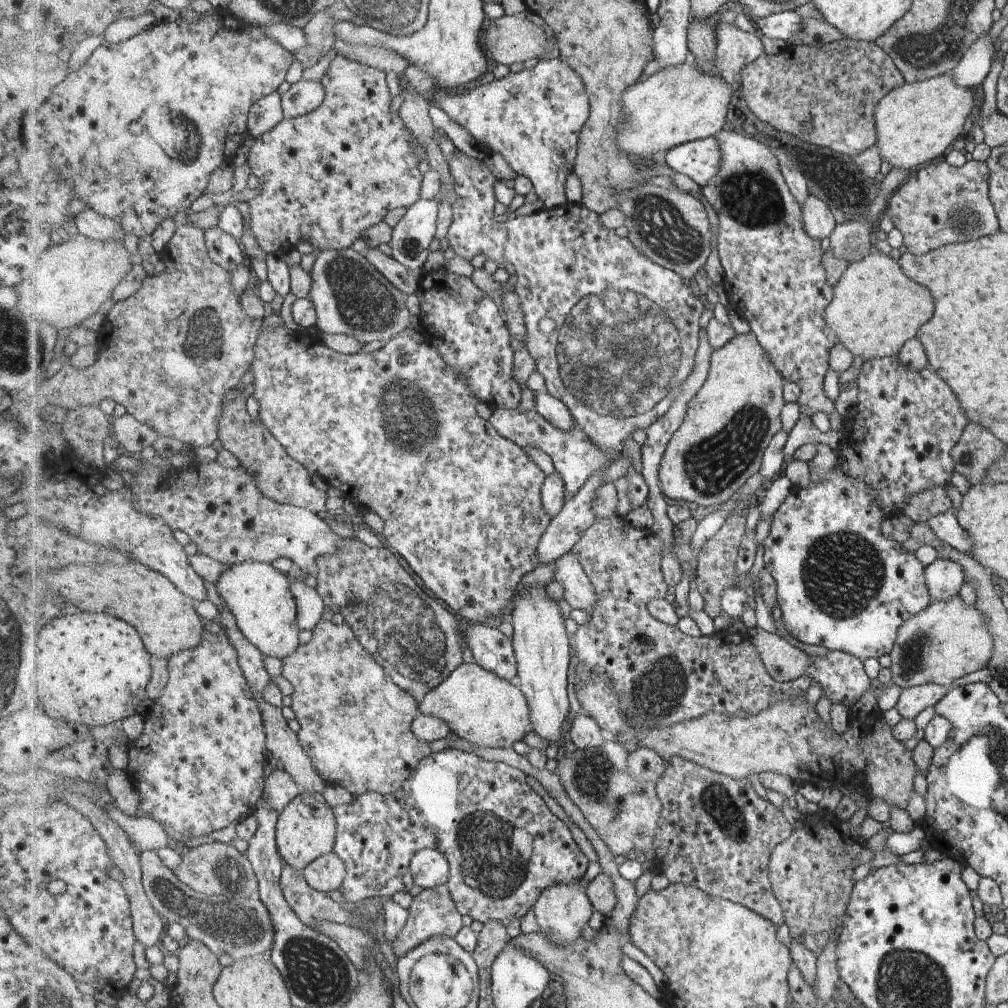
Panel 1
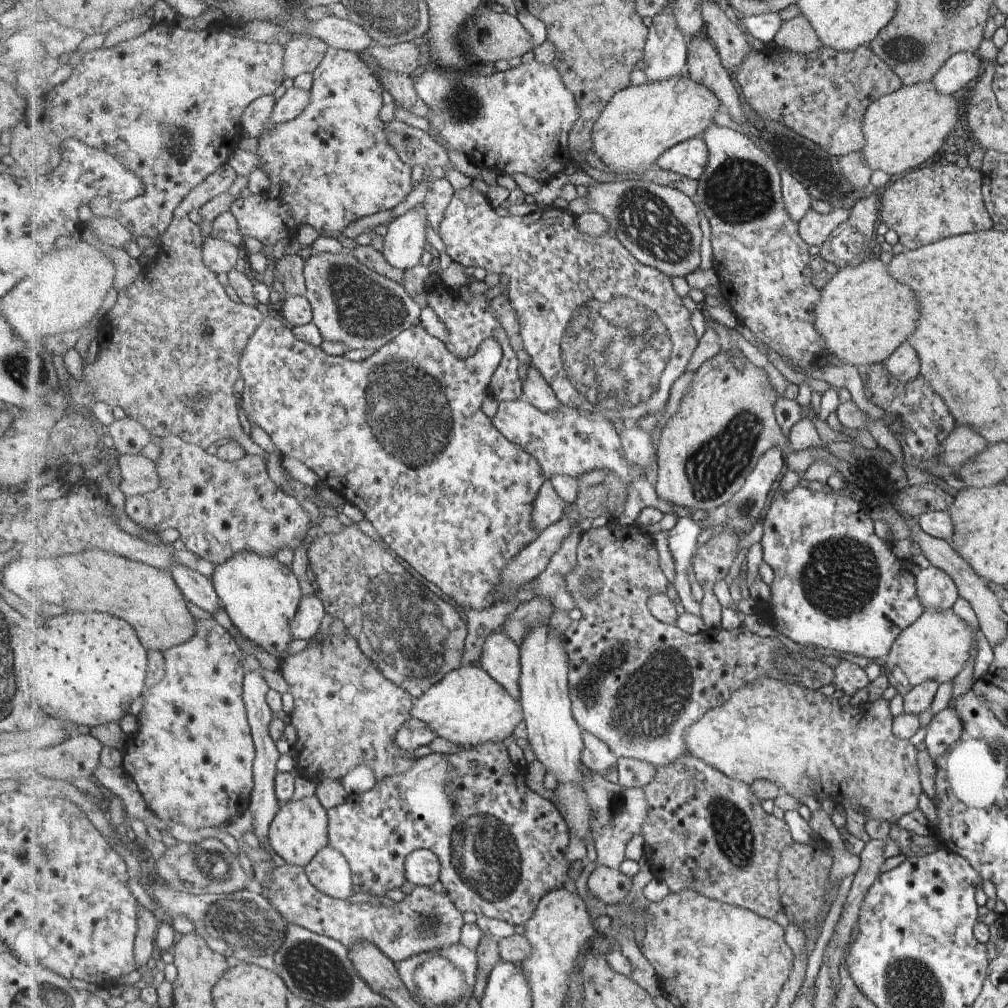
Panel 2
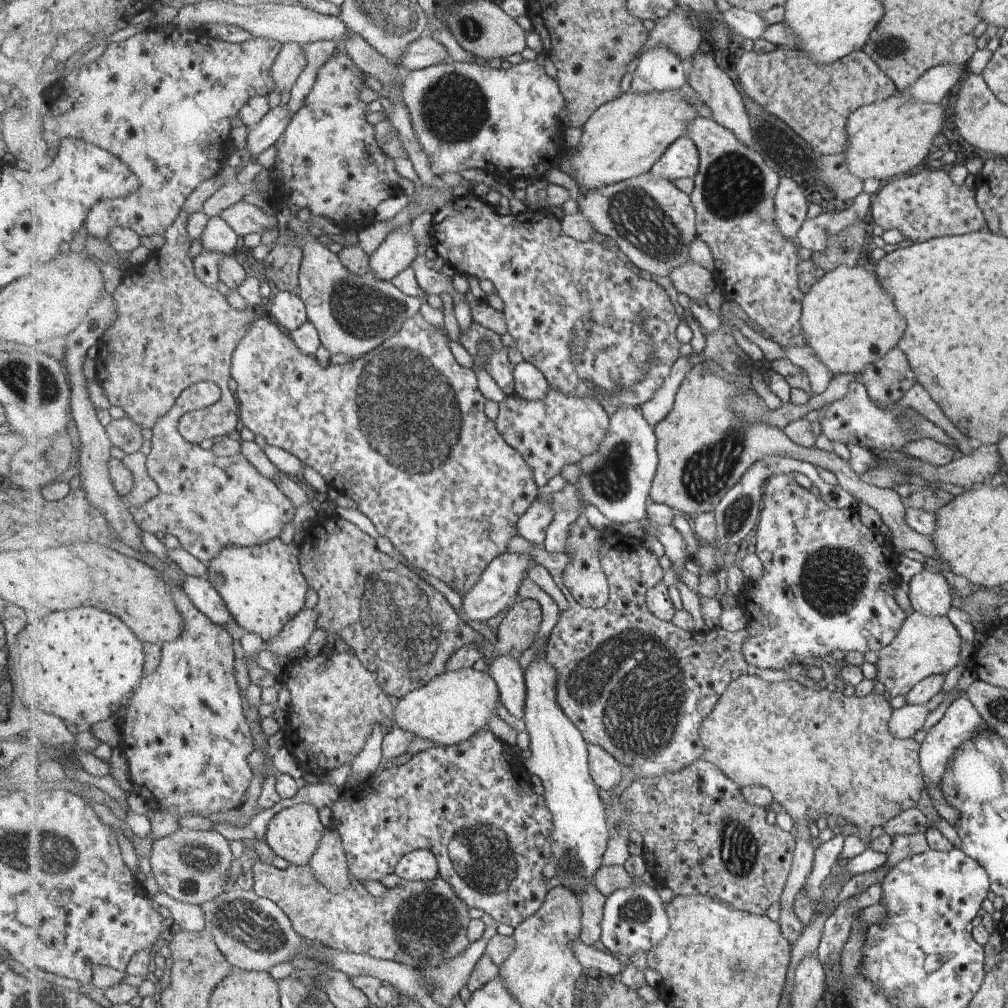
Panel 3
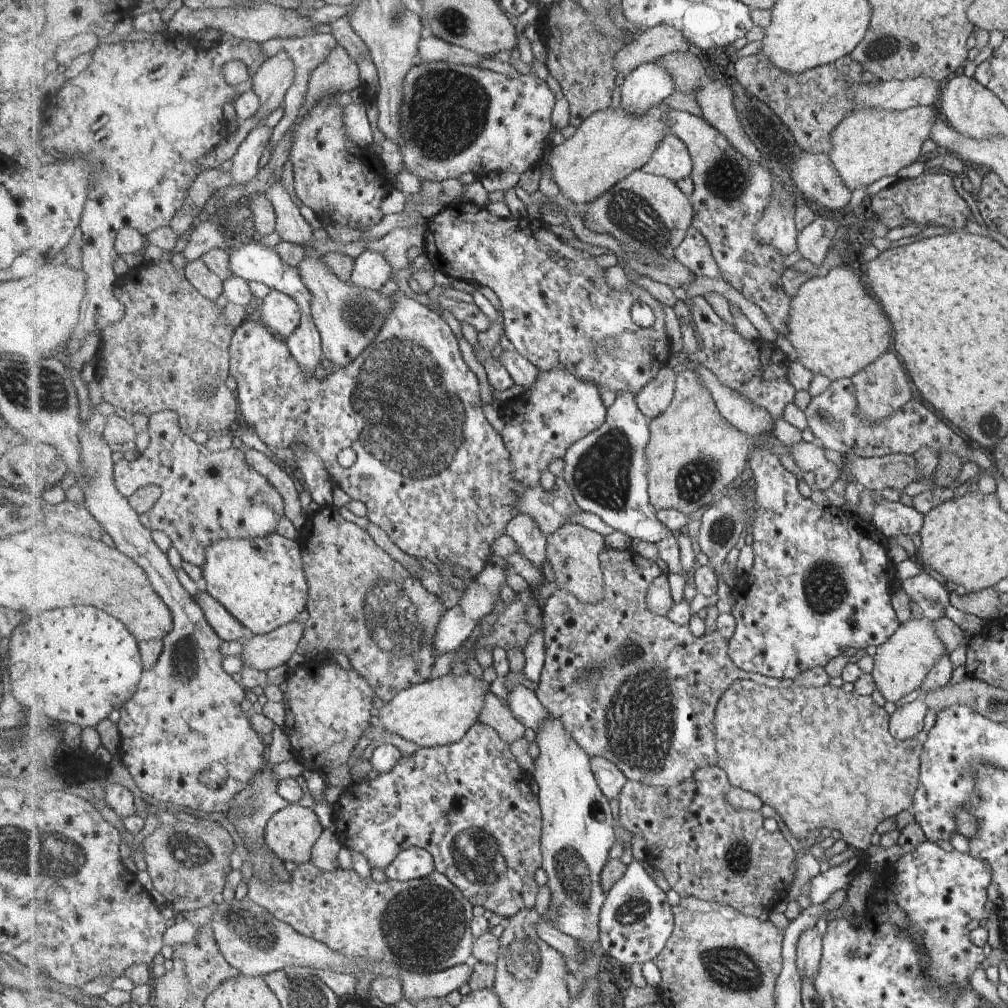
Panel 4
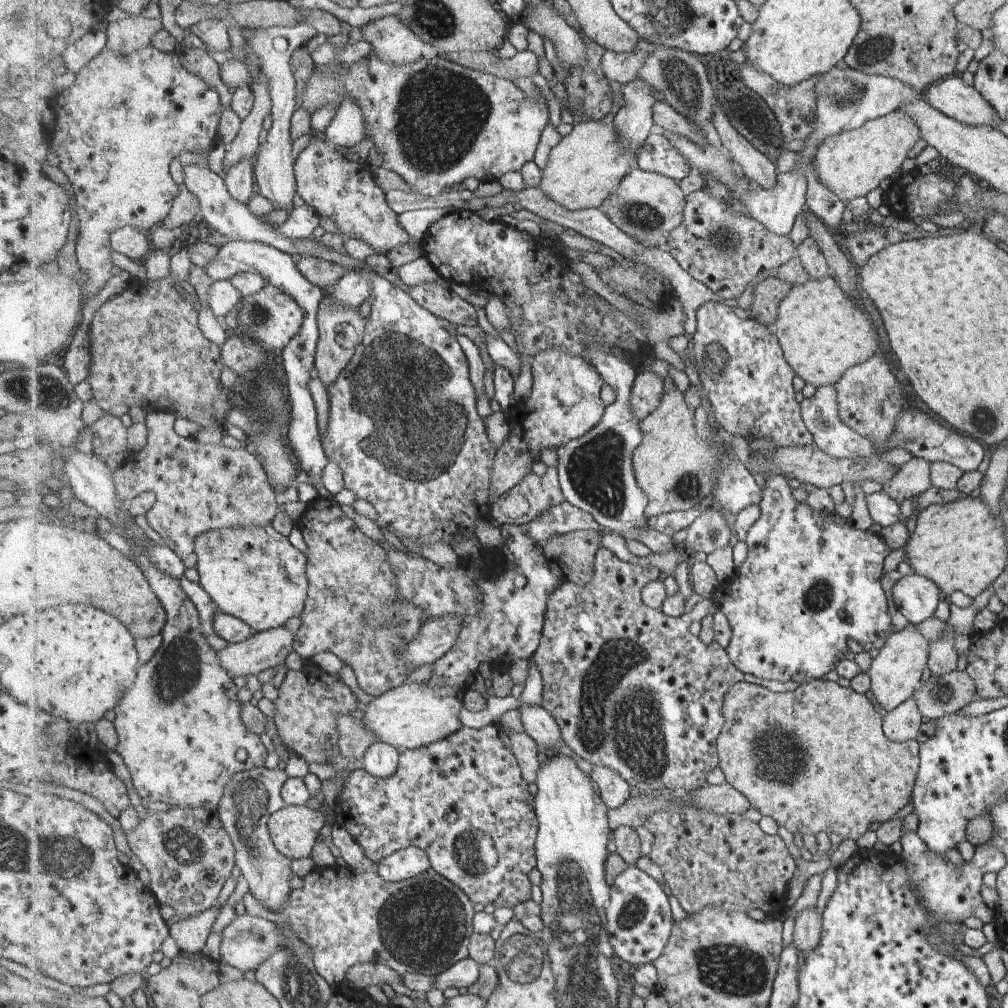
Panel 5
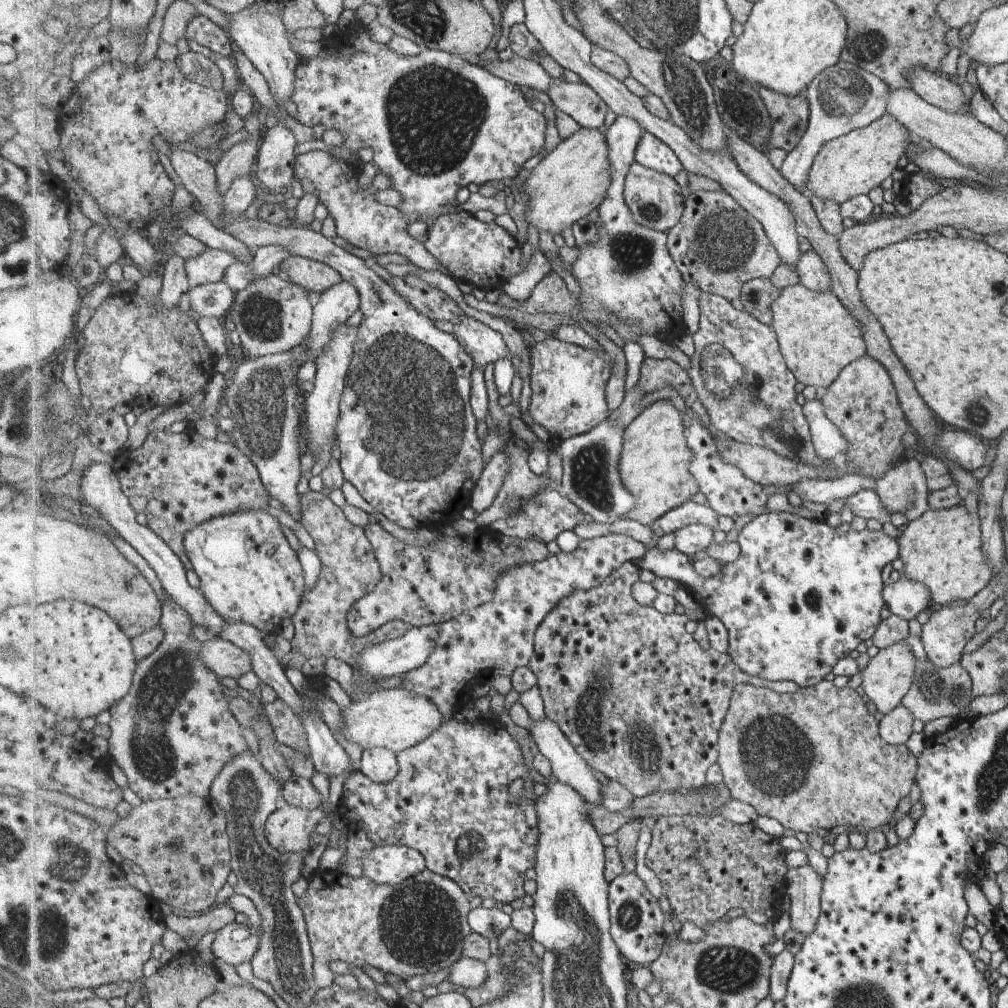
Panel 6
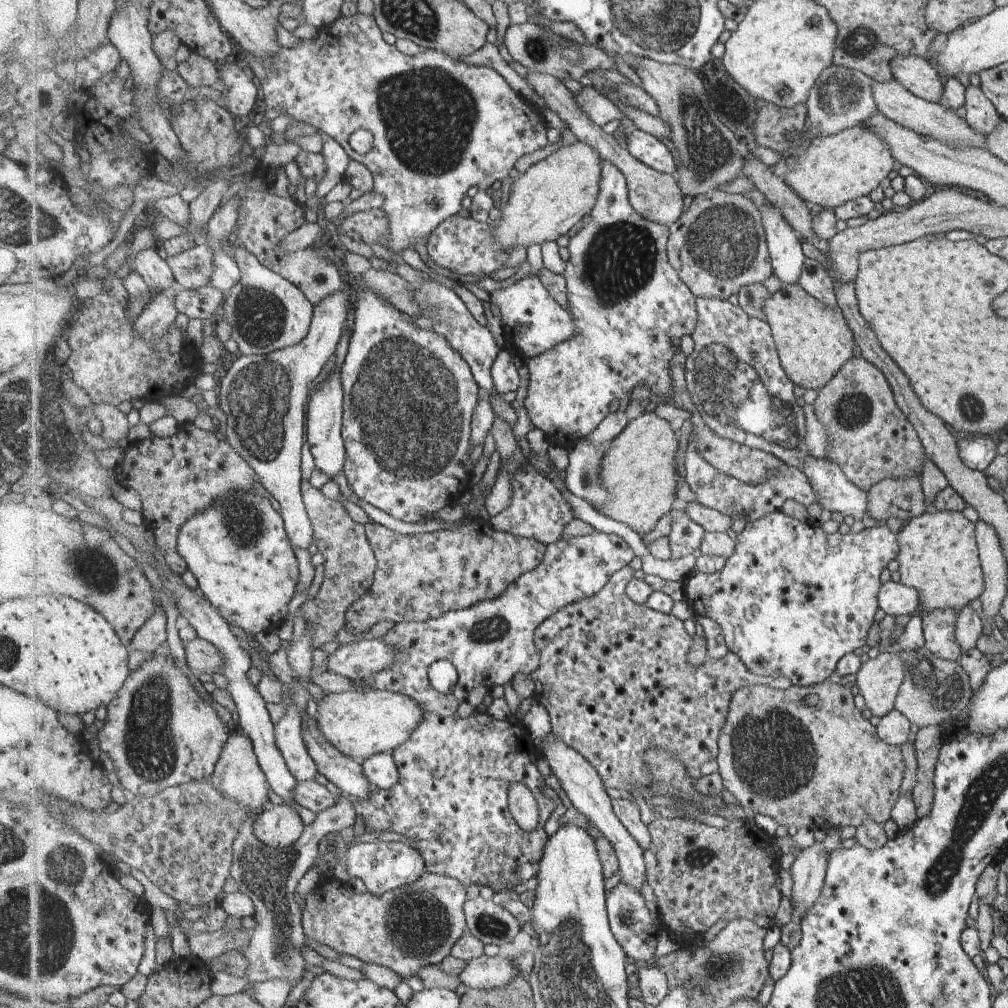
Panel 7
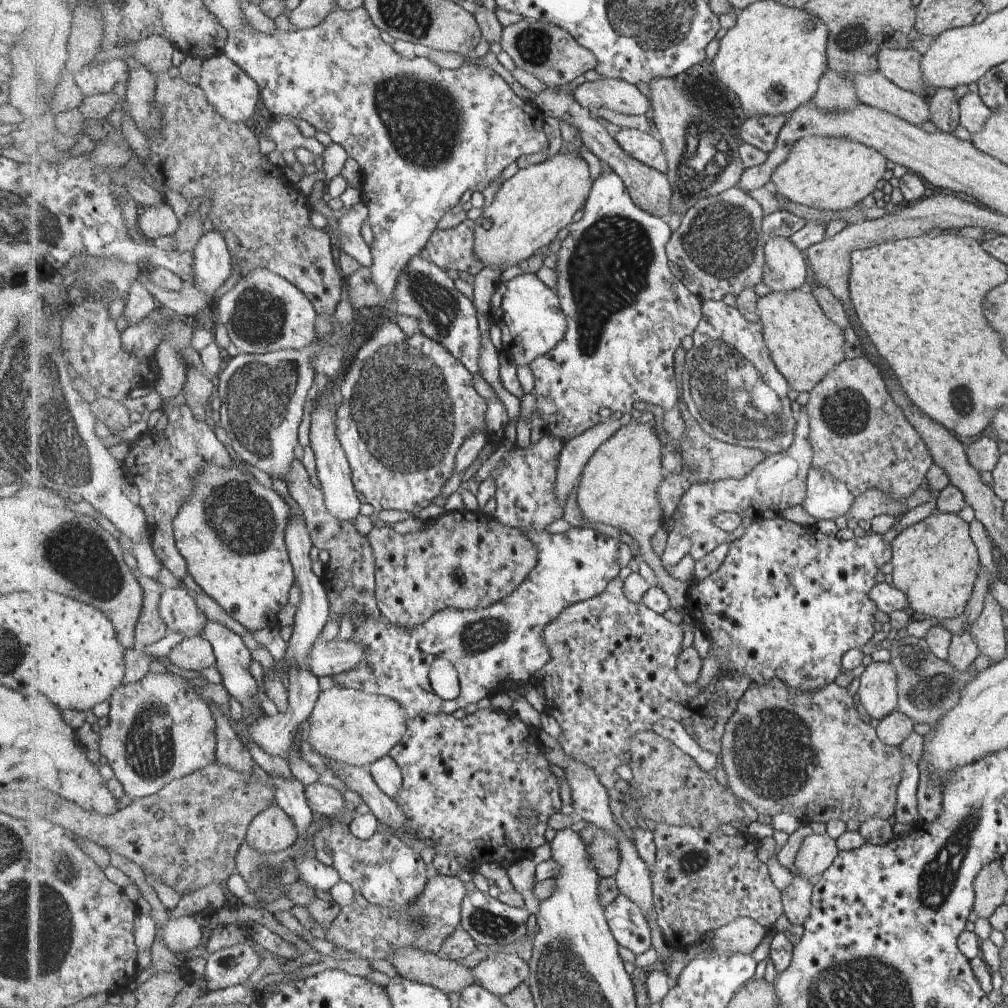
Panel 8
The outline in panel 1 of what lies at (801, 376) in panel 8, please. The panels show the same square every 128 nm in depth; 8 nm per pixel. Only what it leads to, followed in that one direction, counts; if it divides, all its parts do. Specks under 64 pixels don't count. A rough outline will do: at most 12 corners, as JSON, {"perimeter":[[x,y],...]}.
{"perimeter":[[876,249],[851,263],[825,320],[863,361],[897,355],[933,308]]}

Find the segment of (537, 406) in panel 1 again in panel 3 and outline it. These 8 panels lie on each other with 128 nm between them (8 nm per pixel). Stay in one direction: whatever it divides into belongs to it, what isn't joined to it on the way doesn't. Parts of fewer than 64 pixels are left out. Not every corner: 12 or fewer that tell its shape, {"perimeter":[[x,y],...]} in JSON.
{"perimeter":[[529,361],[515,365],[515,394],[543,400],[550,384]]}

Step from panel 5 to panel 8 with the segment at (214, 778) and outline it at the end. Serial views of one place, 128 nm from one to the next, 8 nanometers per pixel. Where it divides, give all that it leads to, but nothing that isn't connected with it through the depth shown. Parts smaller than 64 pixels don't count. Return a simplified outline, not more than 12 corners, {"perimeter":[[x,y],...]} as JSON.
{"perimeter":[[169,672],[121,685],[99,750],[145,799],[217,760],[216,719]]}

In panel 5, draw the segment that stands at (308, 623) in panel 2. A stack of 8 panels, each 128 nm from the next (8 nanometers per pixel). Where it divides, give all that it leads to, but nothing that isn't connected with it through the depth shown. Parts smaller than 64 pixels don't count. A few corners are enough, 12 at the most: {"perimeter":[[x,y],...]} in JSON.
{"perimeter":[[262,631],[218,652],[231,677],[256,676],[284,663],[295,636]]}

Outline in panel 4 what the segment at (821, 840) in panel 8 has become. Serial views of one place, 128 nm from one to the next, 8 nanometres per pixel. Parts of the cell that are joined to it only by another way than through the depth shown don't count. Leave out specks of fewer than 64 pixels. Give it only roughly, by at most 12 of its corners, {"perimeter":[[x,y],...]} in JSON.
{"perimeter":[[818,926],[803,932],[798,945],[801,975],[814,982],[824,940]]}

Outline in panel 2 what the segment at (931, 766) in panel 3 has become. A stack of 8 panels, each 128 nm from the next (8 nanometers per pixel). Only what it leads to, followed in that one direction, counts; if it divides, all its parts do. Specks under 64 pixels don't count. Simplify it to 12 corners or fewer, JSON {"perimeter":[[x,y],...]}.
{"perimeter":[[953,708],[933,715],[923,744],[933,762],[961,735]]}

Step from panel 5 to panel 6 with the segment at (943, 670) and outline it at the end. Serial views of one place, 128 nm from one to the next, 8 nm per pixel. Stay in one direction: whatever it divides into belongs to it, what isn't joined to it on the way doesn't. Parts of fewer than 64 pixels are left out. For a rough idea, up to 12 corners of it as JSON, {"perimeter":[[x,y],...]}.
{"perimeter":[[961,606],[936,608],[921,625],[935,667],[960,662],[967,643]]}

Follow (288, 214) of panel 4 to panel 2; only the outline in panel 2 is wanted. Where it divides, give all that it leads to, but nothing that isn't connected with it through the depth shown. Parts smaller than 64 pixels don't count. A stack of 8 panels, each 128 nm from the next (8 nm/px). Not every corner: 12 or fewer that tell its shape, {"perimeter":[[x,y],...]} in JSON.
{"perimeter":[[353,251],[315,254],[324,340],[377,352],[419,324],[407,289]]}

